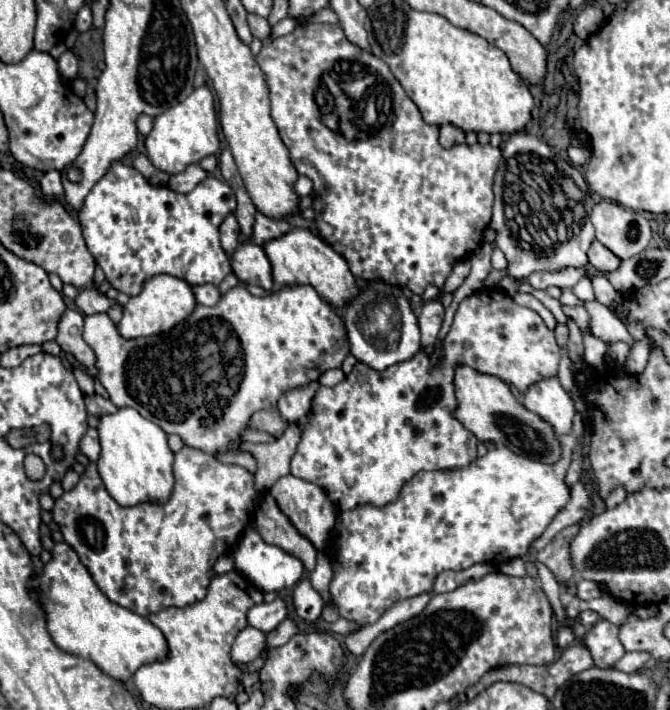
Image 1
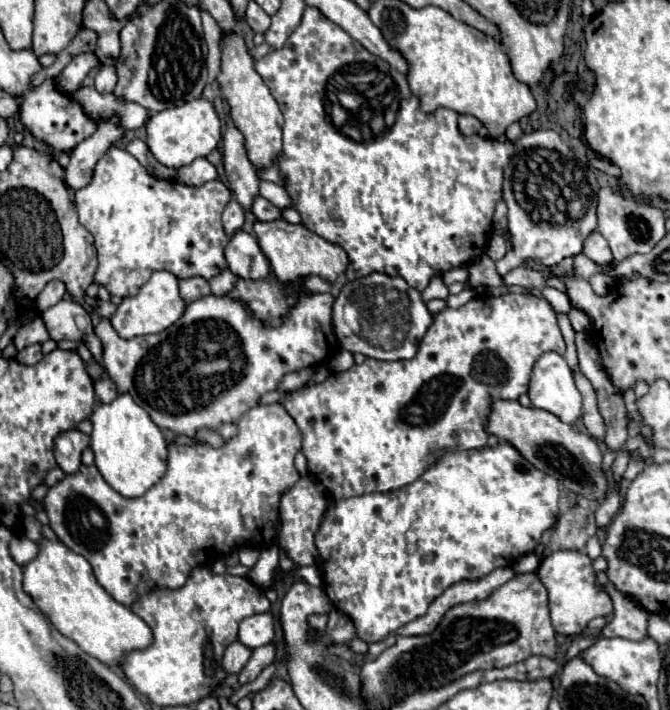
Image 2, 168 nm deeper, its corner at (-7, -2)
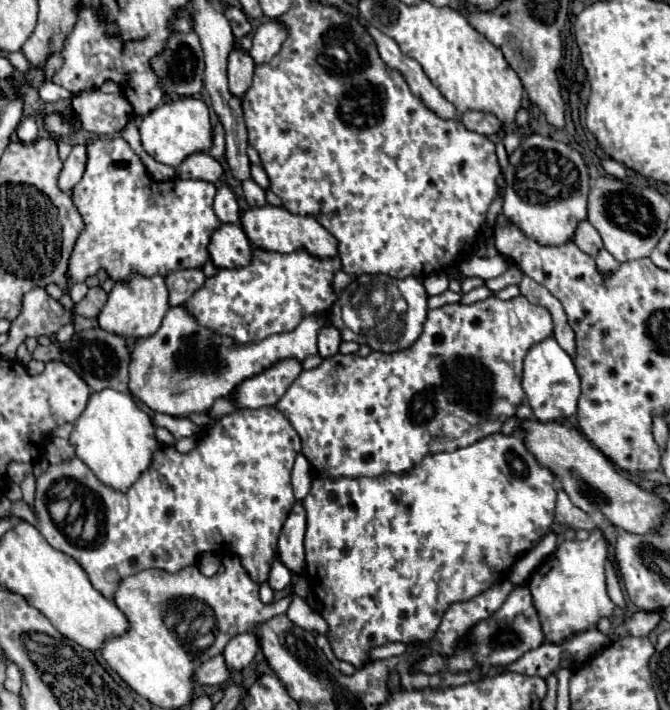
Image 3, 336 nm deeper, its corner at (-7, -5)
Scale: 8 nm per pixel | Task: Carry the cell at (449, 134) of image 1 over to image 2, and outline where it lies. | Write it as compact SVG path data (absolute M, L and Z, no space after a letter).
M460 115L458 117L458 129L464 135L474 135L474 133L478 133L480 127L482 127L482 123L476 117L470 117L470 115Z

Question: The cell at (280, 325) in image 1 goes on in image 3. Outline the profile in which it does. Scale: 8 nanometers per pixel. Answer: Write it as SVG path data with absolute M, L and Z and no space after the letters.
M176 306L166 312L156 334L136 340L128 386L130 392L154 412L170 416L208 412L216 398L228 398L242 380L256 376L278 360L296 358L302 362L304 358L318 354L316 338L324 324L324 318L308 316L292 332L268 336L258 344L234 344L230 338L218 336L196 324L196 320L182 306Z

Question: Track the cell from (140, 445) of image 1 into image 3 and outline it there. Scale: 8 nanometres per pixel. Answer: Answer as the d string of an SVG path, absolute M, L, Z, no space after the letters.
M104 388L104 392L92 392L88 398L88 404L80 418L74 422L74 428L70 432L68 442L74 446L76 456L110 488L114 490L128 490L136 478L150 466L154 452L158 450L158 440L154 436L154 424L150 422L150 416L142 412L130 394L116 392L112 388Z

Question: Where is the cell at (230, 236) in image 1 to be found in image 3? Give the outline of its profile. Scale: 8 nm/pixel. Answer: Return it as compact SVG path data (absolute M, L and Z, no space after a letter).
M220 186L214 198L214 212L220 218L220 222L238 224L240 222L240 208L238 202L228 186Z

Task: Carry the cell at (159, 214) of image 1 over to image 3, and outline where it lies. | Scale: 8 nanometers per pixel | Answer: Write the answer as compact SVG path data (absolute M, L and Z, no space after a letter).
M92 138L86 144L88 162L82 180L72 190L74 206L78 208L84 230L80 232L70 262L68 262L68 280L70 284L84 282L88 276L94 276L98 272L98 266L102 266L112 280L126 280L132 272L138 272L142 276L166 276L174 270L184 268L202 268L208 256L208 242L212 232L220 226L220 220L216 220L212 202L216 194L216 186L208 184L204 180L168 180L168 182L154 182L142 160L136 152L132 152L130 144L122 138Z

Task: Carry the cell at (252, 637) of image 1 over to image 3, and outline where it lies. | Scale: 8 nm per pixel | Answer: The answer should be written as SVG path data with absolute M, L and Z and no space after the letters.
M214 656L212 660L206 660L192 672L192 682L196 686L218 686L224 684L230 678L230 670L224 664L224 656Z

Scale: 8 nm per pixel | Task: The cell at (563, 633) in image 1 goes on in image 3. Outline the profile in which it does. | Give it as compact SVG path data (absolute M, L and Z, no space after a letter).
M594 530L586 542L566 540L562 542L536 572L532 572L528 590L532 592L532 602L542 622L542 632L548 642L562 644L564 638L584 632L598 624L600 618L612 616L614 604L606 592L604 562L608 550L604 544L602 530Z

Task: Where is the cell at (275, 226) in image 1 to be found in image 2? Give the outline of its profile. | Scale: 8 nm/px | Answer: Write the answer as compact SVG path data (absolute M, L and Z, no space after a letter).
M258 197L252 205L252 213L258 221L276 221L282 219L282 211L278 207L274 207L270 201L266 201L264 197Z

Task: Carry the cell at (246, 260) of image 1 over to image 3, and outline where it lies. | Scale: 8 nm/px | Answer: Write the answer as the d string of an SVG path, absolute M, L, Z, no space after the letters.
M222 224L210 238L208 254L216 268L238 268L248 264L252 246L240 224Z

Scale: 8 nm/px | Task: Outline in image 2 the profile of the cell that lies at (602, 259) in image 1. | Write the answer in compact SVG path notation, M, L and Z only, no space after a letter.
M594 231L594 233L586 239L586 243L584 243L584 255L586 255L588 259L596 261L598 265L608 265L608 263L614 261L612 251L608 249L608 241L606 241L598 231Z

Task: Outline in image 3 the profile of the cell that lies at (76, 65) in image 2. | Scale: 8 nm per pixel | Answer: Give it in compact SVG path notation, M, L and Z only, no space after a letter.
M46 80L46 82L40 86L38 92L40 92L40 98L42 98L44 102L56 102L56 100L66 100L66 98L72 98L72 96L74 96L72 92L68 92L66 88L54 84L52 80Z

